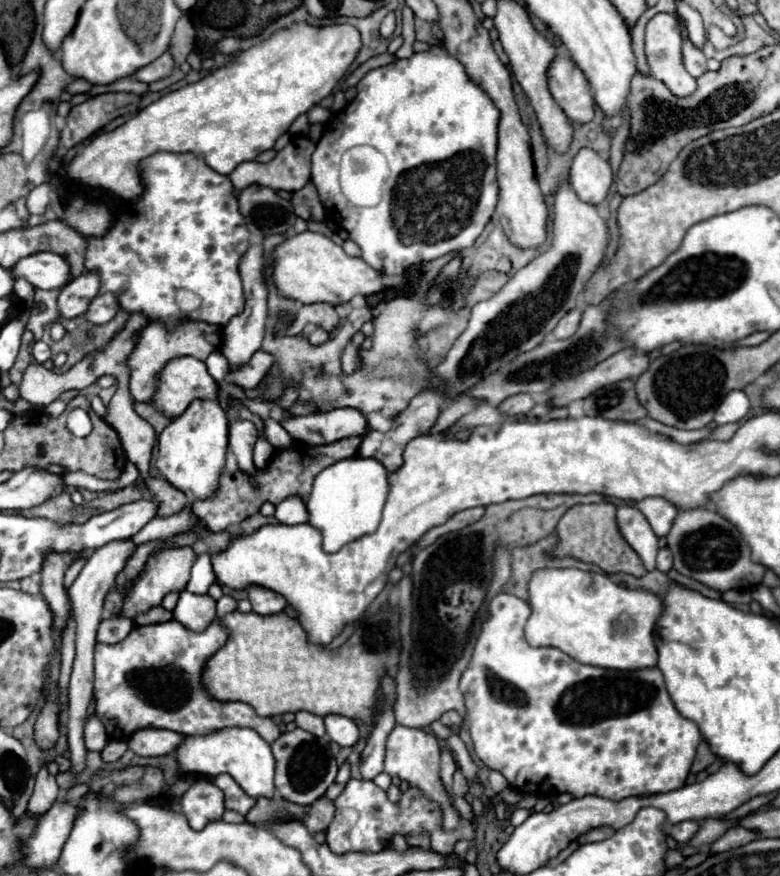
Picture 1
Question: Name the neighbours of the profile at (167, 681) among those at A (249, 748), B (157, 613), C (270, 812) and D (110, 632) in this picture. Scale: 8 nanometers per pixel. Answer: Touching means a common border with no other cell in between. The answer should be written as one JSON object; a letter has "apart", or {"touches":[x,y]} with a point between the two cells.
{"A":{"touches":[233,726]},"B":{"touches":[153,623]},"C":"apart","D":{"touches":[116,642]}}

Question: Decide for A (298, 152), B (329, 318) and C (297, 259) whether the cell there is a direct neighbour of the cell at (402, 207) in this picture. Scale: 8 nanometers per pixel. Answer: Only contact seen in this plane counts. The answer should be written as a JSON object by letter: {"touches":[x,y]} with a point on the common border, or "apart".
{"A":{"touches":[310,161]},"B":"apart","C":{"touches":[371,267]}}

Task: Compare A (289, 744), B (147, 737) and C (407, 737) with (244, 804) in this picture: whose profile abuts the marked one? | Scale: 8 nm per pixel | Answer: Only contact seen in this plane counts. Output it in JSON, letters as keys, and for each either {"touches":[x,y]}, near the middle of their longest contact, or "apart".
{"A":"apart","B":"apart","C":"apart"}

